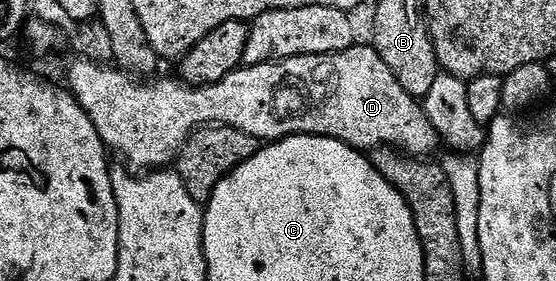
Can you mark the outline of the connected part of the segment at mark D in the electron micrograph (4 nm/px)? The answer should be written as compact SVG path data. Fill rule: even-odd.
M368 43L360 44L342 52L288 56L272 64L242 66L227 74L227 78L202 88L195 88L177 78L153 78L149 80L150 84L136 84L138 81L132 75L116 66L102 66L77 58L69 68L67 88L91 118L106 149L126 156L137 170L161 170L172 165L185 141L202 126L238 128L251 134L258 142L282 140L284 136L326 136L358 150L384 146L404 152L406 156L432 157L432 152L439 148L439 137L418 97L407 94L407 90L399 86L399 78L391 74L391 66L379 58L376 48Z

